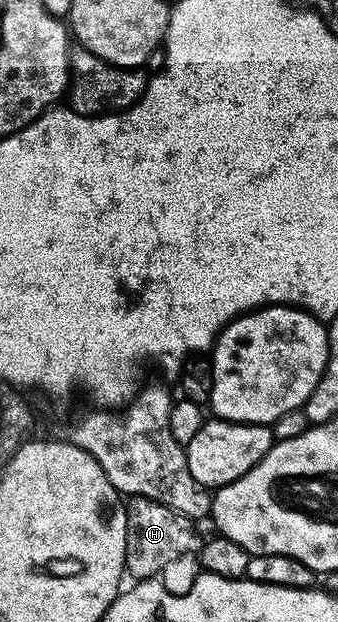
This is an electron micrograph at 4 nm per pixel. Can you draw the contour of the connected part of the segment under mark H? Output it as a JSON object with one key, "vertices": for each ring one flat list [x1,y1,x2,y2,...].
{"vertices":[[128,496,127,534,125,535,125,573,135,581,159,577,162,569,182,559,186,553,198,554,204,538,195,530,196,522,183,513,173,511,164,501]]}

